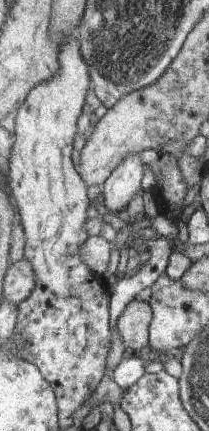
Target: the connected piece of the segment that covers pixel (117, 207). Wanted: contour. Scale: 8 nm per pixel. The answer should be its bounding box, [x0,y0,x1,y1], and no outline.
[100,154,144,216]

